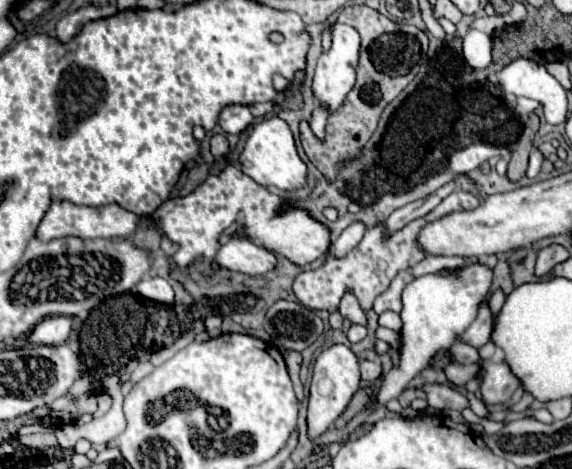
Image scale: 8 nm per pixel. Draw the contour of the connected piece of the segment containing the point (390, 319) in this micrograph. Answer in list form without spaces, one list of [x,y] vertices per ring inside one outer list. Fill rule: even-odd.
[[[385,311],[379,315],[379,325],[381,327],[387,327],[387,329],[393,329],[397,333],[401,333],[401,317],[393,311]]]

